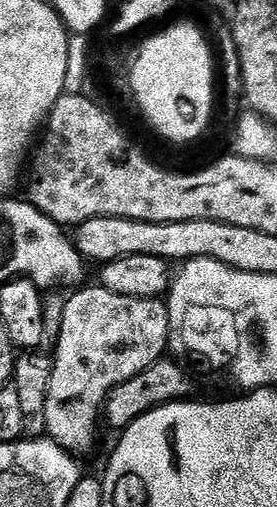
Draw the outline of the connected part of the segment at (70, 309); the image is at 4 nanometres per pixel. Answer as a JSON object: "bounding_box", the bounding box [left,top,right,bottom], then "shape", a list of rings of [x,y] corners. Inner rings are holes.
{"bounding_box":[45,284,169,456],"shape":[[[100,284],[88,286],[70,293],[73,295],[64,299],[61,324],[55,330],[57,347],[51,350],[53,371],[51,388],[47,392],[45,434],[74,456],[82,456],[92,448],[97,438],[99,415],[110,390],[131,380],[131,376],[139,376],[139,372],[151,364],[162,361],[164,354],[161,353],[166,353],[169,344],[169,307],[161,298],[119,296],[115,292],[107,292],[107,288]]]}

